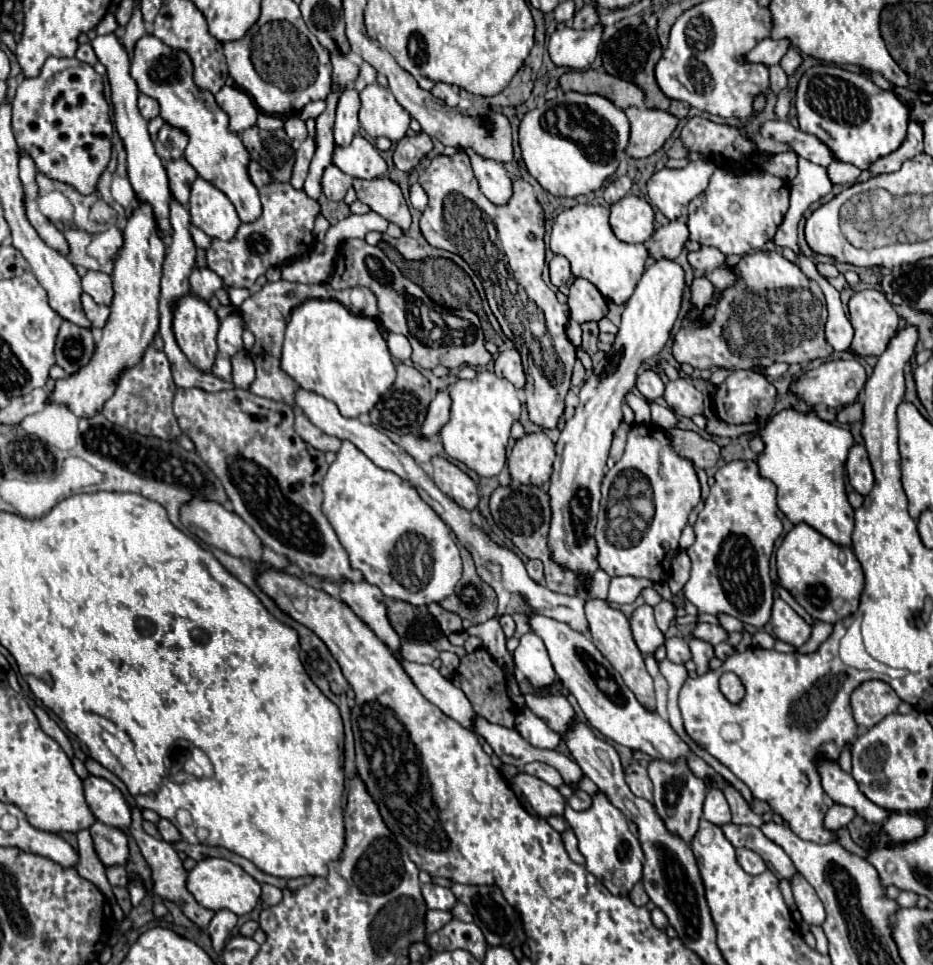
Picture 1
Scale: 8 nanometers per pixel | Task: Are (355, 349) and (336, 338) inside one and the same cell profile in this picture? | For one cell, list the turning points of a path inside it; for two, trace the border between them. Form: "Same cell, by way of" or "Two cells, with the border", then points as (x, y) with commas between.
Same cell, by way of (347, 341)

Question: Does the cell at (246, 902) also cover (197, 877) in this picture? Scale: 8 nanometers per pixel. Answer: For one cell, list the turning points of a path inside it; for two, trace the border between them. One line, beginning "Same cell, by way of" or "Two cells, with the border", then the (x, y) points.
Same cell, by way of (233, 889), (197, 880)

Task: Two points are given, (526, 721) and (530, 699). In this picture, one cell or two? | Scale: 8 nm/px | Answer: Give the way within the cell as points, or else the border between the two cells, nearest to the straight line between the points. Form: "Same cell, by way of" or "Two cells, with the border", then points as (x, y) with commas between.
Two cells, with the border (526, 707), (533, 714), (541, 718), (551, 730), (554, 730), (563, 738)

